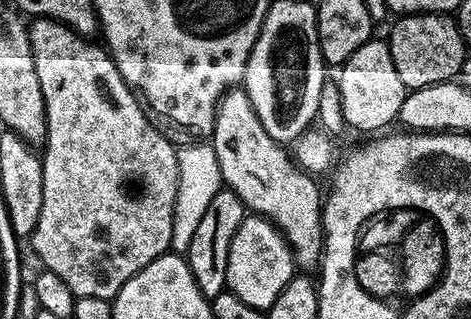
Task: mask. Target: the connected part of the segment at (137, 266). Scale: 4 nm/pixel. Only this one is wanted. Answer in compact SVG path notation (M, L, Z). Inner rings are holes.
M36 17L30 22L27 38L31 44L33 51L33 63L37 67L37 83L41 83L41 95L45 99L45 115L47 116L47 144L42 146L41 160L43 162L43 194L41 195L41 215L37 219L37 227L31 232L29 244L33 252L39 256L40 266L43 269L53 271L53 275L65 279L65 284L69 286L69 291L73 291L76 297L92 297L93 299L105 299L111 301L121 291L121 287L125 287L125 283L129 283L129 279L133 279L137 275L137 271L141 271L145 267L149 267L149 263L153 263L153 259L157 259L162 253L171 249L171 236L173 235L173 215L175 214L175 204L177 203L177 155L179 154L177 146L172 141L165 139L165 135L161 135L161 131L157 131L157 127L149 119L149 113L141 104L134 91L125 83L125 79L121 79L121 71L117 71L115 60L111 58L110 53L102 44L94 45L94 40L85 38L80 33L75 33L67 25L63 25L59 21L54 21L48 17Z

